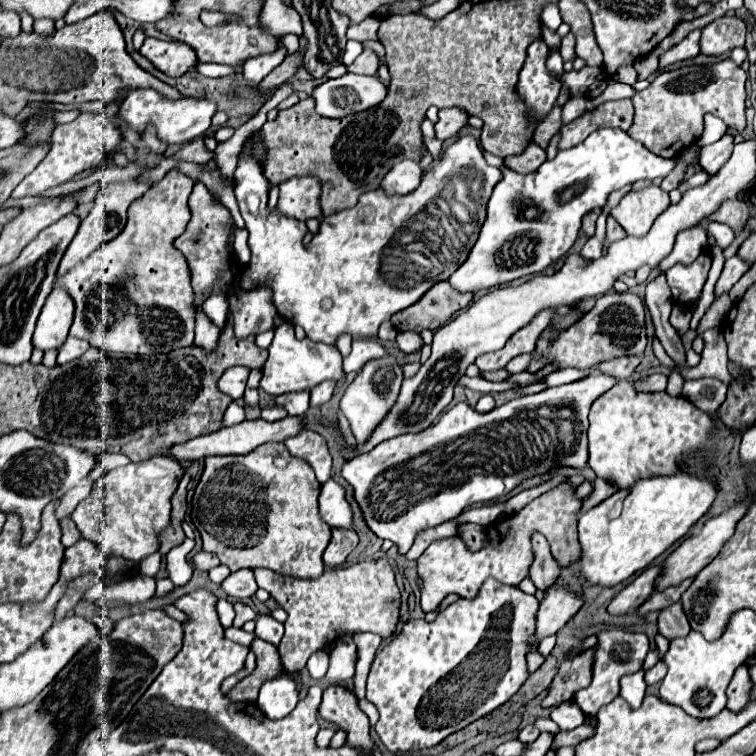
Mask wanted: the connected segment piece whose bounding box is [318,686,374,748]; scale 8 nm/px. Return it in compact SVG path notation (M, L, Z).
M336 686L336 692L324 690L318 712L324 720L330 720L332 724L336 724L338 728L348 732L350 746L360 746L360 748L374 746L374 742L368 734L368 730L370 730L368 716L358 708L358 700L348 688Z

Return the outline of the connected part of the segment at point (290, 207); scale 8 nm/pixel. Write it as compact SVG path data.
M296 176L280 184L280 200L278 208L286 216L294 216L298 220L316 218L322 214L320 210L320 180L316 176Z

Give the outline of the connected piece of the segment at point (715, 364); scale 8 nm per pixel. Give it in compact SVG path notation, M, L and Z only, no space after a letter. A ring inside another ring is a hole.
M714 327L703 333L705 333L705 349L701 362L696 368L682 366L682 376L686 380L712 376L730 384L732 376L728 372L727 344L720 328Z

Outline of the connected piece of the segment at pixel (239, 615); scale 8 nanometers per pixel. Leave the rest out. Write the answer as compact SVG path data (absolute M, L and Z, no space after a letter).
M236 602L236 604L234 604L234 610L236 610L234 628L242 628L242 624L244 624L244 622L248 622L248 620L254 620L254 618L256 618L256 612L254 612L250 606L242 604L242 602Z

